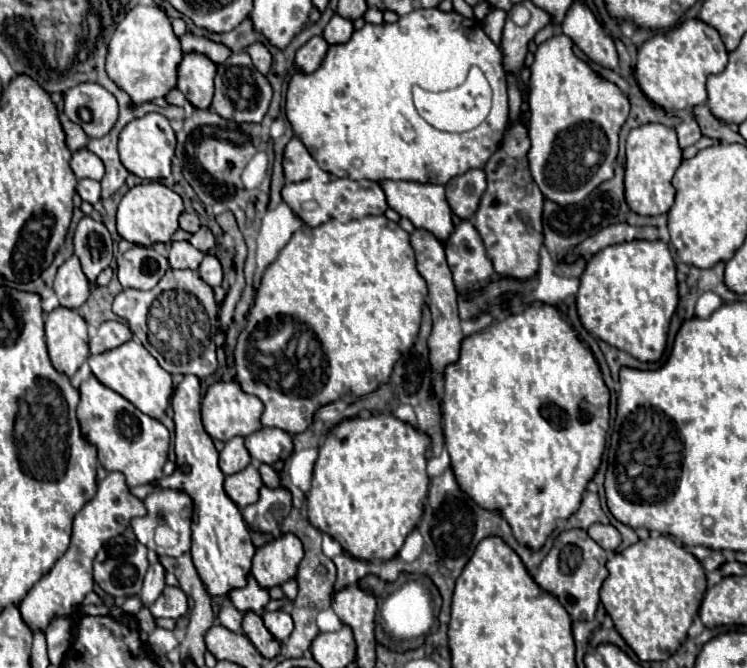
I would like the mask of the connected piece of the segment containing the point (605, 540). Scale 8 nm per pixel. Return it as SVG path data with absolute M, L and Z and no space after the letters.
M593 524L587 532L605 550L617 550L621 546L621 534L611 524Z

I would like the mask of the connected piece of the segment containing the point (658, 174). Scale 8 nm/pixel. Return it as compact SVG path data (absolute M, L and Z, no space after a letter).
M645 124L633 128L627 136L627 164L625 164L625 198L633 212L643 216L667 214L675 200L673 174L683 160L683 150L677 142L677 132L661 124Z

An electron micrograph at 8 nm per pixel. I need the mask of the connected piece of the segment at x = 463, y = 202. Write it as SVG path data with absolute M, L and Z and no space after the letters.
M481 168L469 170L457 178L451 178L445 184L447 202L459 218L473 218L485 188L487 188L485 172Z

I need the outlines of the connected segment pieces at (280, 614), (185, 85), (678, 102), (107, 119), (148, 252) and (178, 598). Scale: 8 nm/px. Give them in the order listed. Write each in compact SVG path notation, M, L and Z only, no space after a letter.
M275 610L275 612L269 612L269 614L263 614L263 621L269 632L279 642L285 642L289 638L289 634L293 632L293 620L283 610Z
M183 54L183 60L177 66L177 88L195 108L207 110L213 100L215 74L217 64L211 62L205 54Z
M691 18L643 42L637 52L635 80L653 104L665 110L683 110L687 106L707 102L707 76L721 74L727 66L727 56L729 54L719 32L711 24Z
M83 82L81 86L73 86L73 90L65 94L65 114L69 116L71 122L79 124L89 138L101 138L117 122L117 100L103 86L97 86L93 82Z
M131 248L117 260L119 282L125 288L151 290L167 270L167 258L151 248Z
M165 586L163 594L157 598L157 602L149 608L155 618L179 618L187 612L187 596L181 588Z

